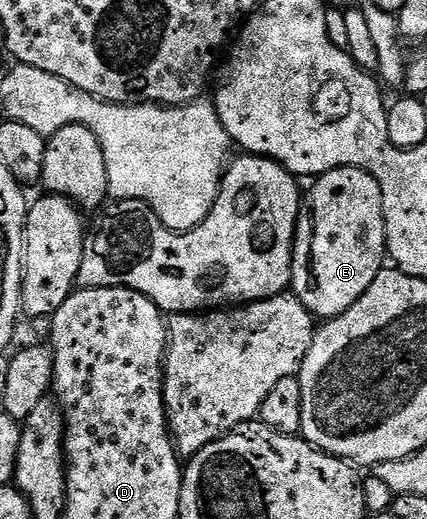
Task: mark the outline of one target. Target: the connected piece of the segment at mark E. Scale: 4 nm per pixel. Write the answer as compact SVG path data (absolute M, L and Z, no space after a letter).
M336 168L321 174L305 192L294 233L291 290L311 316L322 321L339 317L372 285L386 263L383 193L372 175L360 168Z

